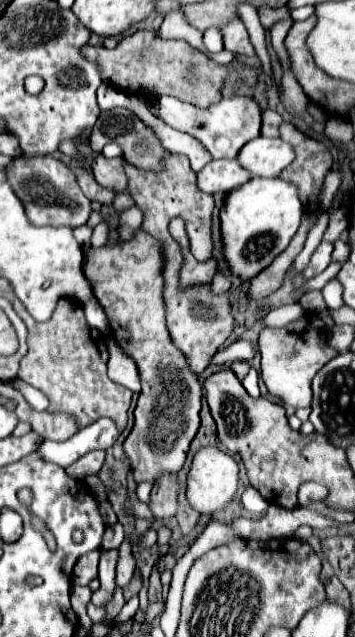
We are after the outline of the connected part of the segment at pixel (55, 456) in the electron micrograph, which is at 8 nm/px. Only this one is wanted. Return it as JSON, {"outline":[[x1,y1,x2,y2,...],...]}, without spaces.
{"outline":[[99,418,97,422,81,428,73,438,65,442,51,442,43,440,43,444,37,448,37,454,45,462,53,462,57,466,67,468,77,458,91,450,107,450,115,444,119,438,117,424,111,418]]}

